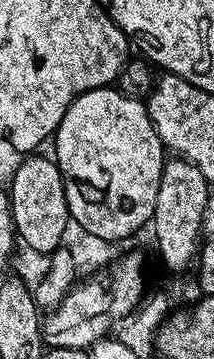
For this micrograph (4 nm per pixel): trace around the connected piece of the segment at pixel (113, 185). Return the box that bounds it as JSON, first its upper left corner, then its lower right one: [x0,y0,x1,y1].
[53,86,165,241]

